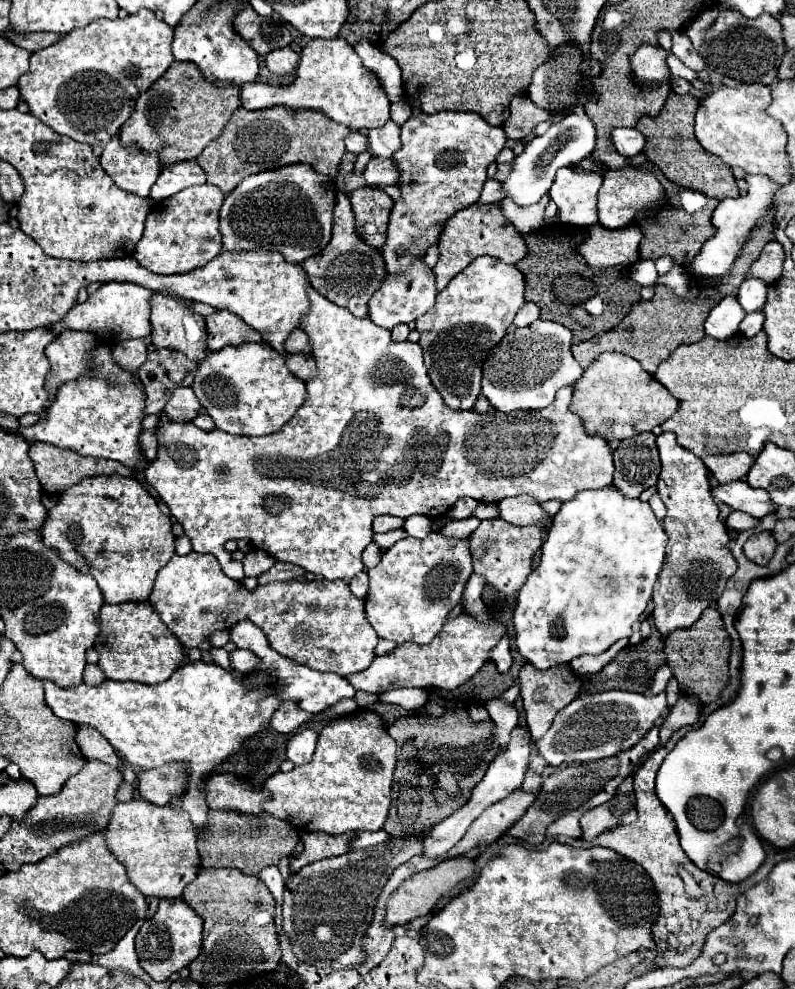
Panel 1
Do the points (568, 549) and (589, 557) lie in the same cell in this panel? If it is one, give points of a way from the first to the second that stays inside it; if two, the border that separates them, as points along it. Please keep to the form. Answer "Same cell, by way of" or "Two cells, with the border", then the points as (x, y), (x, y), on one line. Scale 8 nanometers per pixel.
Same cell, by way of (579, 552)

